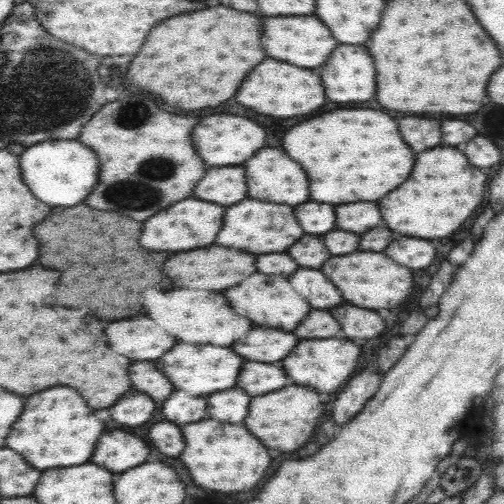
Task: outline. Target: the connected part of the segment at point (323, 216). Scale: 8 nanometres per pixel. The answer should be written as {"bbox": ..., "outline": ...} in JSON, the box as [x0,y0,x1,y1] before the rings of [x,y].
{"bbox":[294,202,334,236],"outline":[[[304,202],[296,206],[294,218],[298,220],[304,234],[320,236],[334,228],[334,206],[332,204],[316,204],[316,202]]]}

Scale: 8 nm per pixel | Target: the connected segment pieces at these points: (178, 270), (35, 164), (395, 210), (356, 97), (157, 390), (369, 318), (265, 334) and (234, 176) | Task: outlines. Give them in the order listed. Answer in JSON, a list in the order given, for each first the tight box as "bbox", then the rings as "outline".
[{"bbox":[162,246,256,290],"outline":[[[206,246],[200,250],[192,250],[192,252],[178,252],[172,254],[166,262],[162,272],[170,278],[170,282],[176,288],[204,288],[204,290],[226,290],[232,284],[238,284],[240,280],[244,280],[244,276],[250,276],[256,272],[254,268],[254,258],[252,254],[244,254],[238,250],[230,250],[230,248],[220,248],[220,246]]]},{"bbox":[20,140,96,208],"outline":[[[52,140],[52,142],[40,142],[32,148],[26,148],[20,156],[20,172],[22,180],[28,186],[28,190],[44,204],[48,206],[60,206],[70,208],[76,206],[88,196],[88,192],[96,184],[96,157],[88,150],[87,146],[80,142],[64,142],[64,140]]]},{"bbox":[378,148,486,240],"outline":[[[430,148],[416,156],[414,168],[404,184],[388,192],[382,200],[378,200],[378,210],[386,228],[398,232],[402,236],[416,236],[422,240],[444,238],[460,224],[472,216],[478,208],[486,186],[486,174],[464,158],[454,148]]]},{"bbox":[320,44,374,102],"outline":[[[338,44],[326,58],[326,62],[320,66],[320,82],[324,86],[326,98],[330,102],[368,102],[374,96],[374,66],[372,58],[368,56],[366,48],[356,44]]]},{"bbox":[128,362,172,402],"outline":[[[152,362],[132,364],[128,368],[128,378],[130,378],[134,390],[148,394],[154,402],[166,400],[172,392],[172,386],[168,384],[168,380],[154,368]]]},{"bbox":[330,304,384,340],"outline":[[[338,304],[330,308],[330,314],[340,324],[340,332],[346,340],[354,338],[372,338],[384,330],[384,322],[378,314],[350,304]]]},{"bbox":[232,328,296,362],"outline":[[[252,328],[232,344],[232,350],[244,360],[278,362],[296,346],[296,336],[274,328]]]},{"bbox":[192,168,244,206],"outline":[[[210,168],[200,182],[192,188],[192,196],[218,206],[230,206],[244,198],[244,172],[242,168]]]}]

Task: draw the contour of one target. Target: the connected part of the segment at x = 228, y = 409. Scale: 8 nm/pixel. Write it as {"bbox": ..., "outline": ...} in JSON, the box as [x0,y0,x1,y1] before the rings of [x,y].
{"bbox":[206,390,250,424],"outline":[[[222,390],[222,392],[214,392],[208,396],[206,410],[208,410],[210,418],[214,418],[218,422],[238,424],[246,416],[248,400],[250,400],[248,394],[244,394],[240,390]]]}

